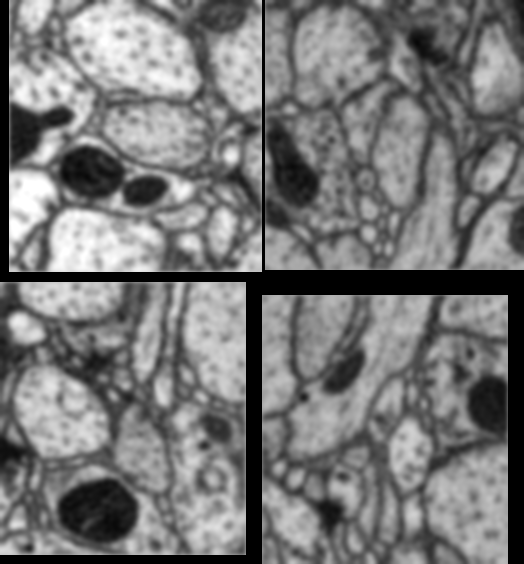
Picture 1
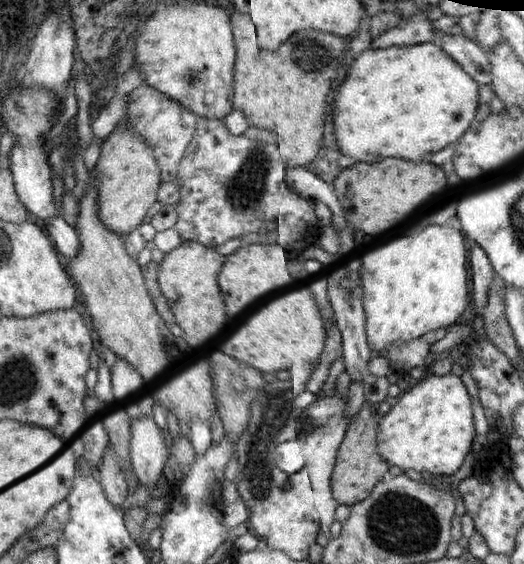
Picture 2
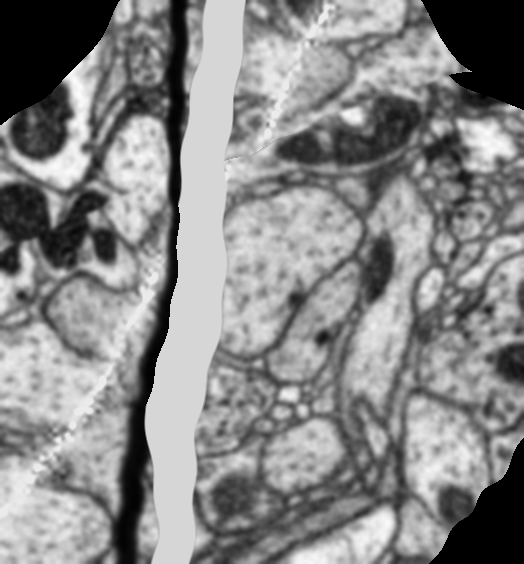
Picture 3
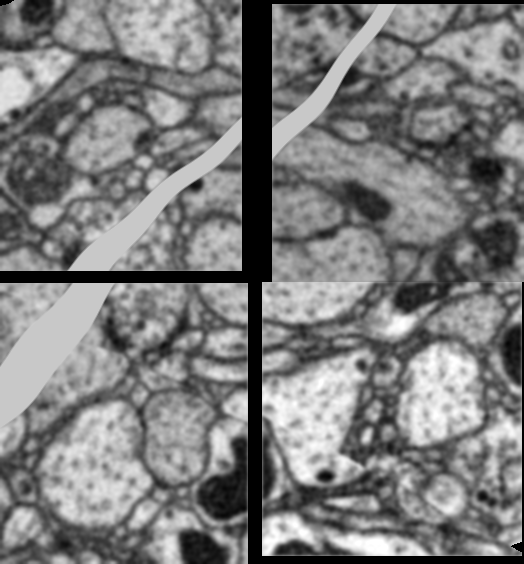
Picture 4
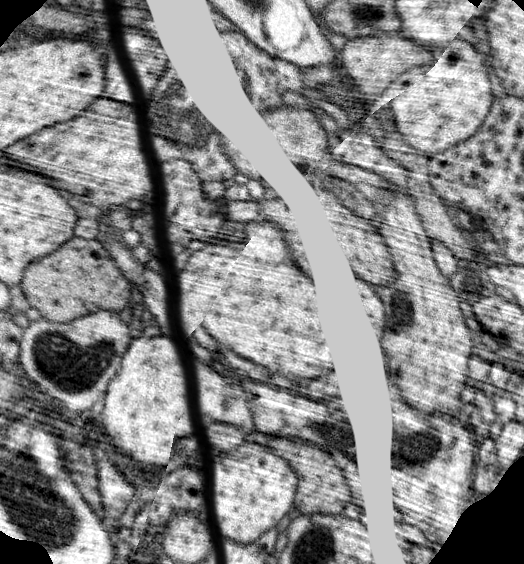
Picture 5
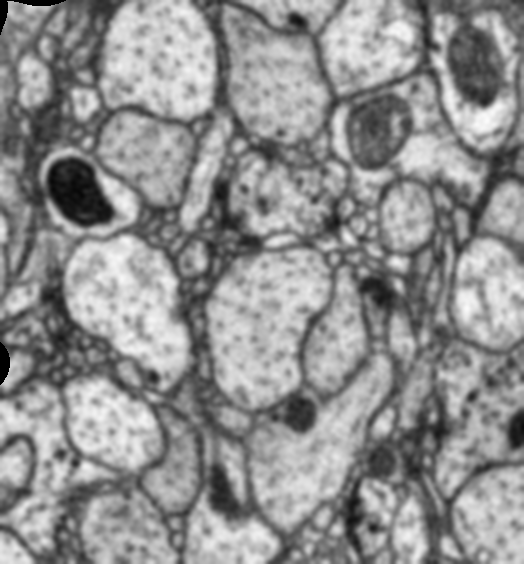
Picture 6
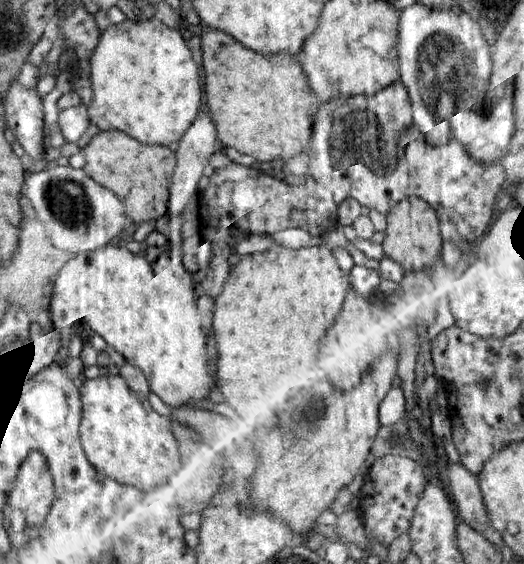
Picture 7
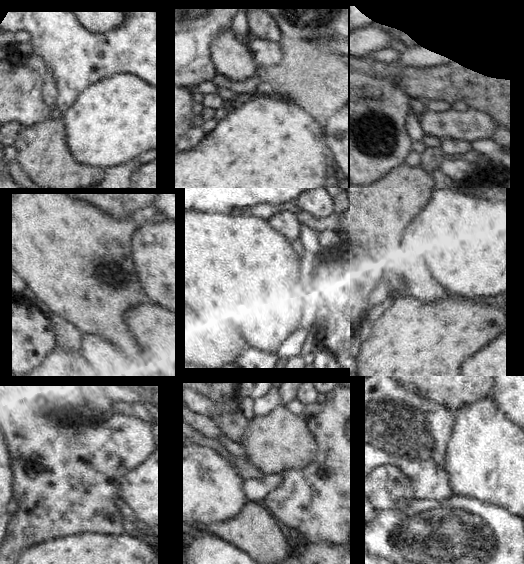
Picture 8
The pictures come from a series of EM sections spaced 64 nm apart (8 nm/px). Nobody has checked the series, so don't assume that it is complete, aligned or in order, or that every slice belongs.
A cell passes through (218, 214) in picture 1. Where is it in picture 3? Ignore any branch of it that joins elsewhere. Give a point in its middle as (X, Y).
(421, 75)

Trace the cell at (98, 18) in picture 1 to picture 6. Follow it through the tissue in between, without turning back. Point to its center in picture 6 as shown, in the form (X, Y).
(159, 51)

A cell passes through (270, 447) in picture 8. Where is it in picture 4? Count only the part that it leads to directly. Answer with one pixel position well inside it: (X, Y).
(111, 135)

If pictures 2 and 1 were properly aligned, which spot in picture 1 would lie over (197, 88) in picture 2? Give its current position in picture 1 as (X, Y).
(337, 82)

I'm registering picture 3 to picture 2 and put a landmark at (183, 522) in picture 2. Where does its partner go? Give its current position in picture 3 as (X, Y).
(481, 161)

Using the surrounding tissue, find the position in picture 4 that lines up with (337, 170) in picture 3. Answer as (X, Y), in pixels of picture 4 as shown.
(413, 273)

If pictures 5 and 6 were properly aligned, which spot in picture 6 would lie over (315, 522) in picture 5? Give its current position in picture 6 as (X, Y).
(142, 498)

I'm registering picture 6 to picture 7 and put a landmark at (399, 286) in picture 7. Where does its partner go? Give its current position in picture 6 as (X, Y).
(396, 280)

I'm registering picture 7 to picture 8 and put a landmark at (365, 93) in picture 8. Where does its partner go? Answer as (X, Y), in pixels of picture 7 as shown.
(32, 212)

